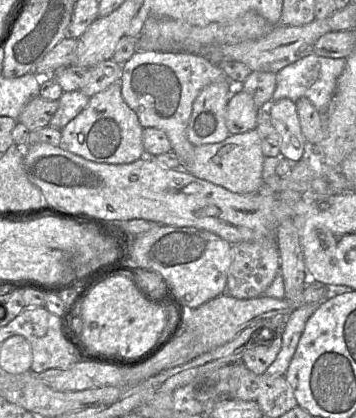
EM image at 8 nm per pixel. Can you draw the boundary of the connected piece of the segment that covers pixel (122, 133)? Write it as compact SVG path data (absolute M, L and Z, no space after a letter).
M122 80L90 98L88 106L61 130L61 146L89 161L128 164L146 157L137 114L127 105L121 92Z

